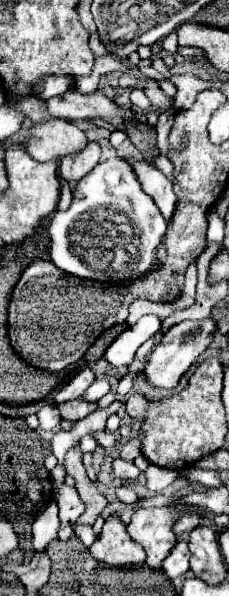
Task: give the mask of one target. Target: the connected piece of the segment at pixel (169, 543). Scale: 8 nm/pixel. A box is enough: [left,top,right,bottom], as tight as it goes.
[127,509,193,569]

